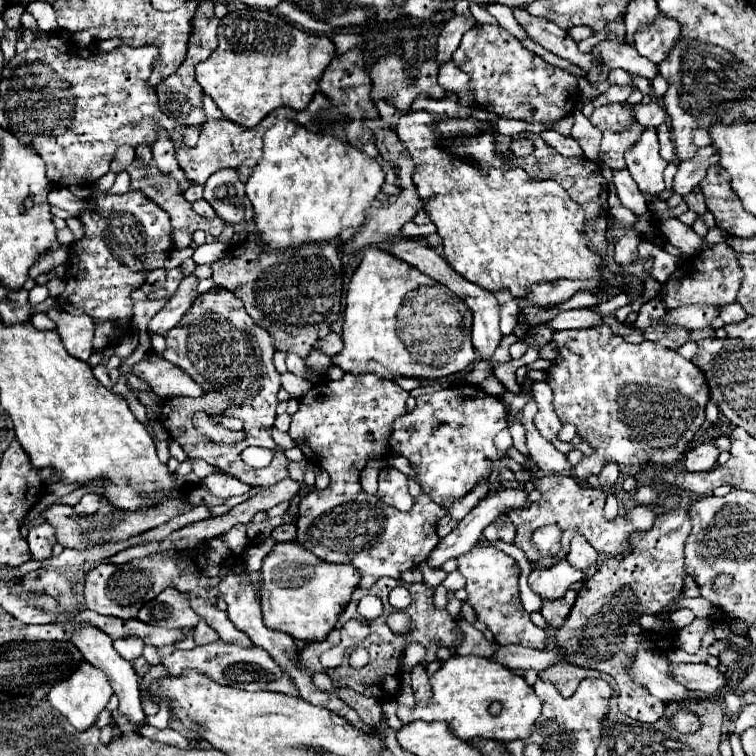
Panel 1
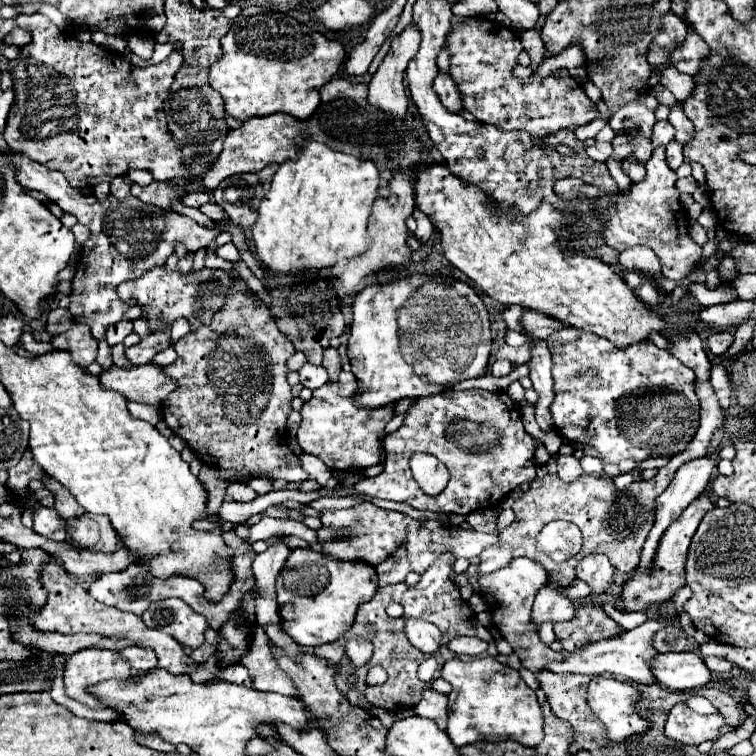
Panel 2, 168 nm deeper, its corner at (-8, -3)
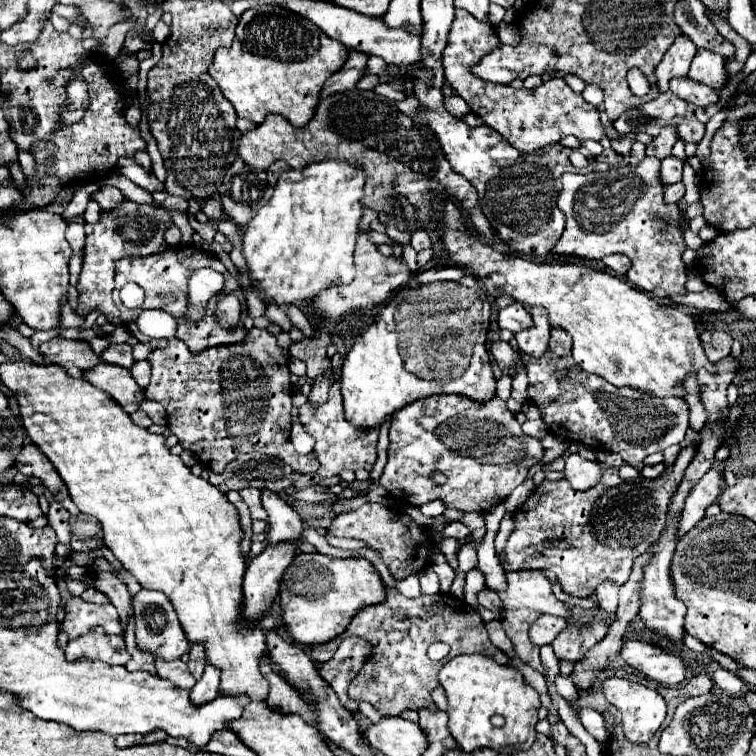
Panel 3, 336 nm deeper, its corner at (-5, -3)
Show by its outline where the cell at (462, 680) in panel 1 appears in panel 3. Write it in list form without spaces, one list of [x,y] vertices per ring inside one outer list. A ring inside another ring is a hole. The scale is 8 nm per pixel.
[[[456,656],[440,668],[440,684],[448,698],[448,730],[466,752],[476,748],[516,748],[528,750],[536,740],[536,722],[540,708],[540,694],[526,684],[522,674],[512,666],[502,666],[488,656]],[[500,714],[504,726],[496,728],[490,718]]]

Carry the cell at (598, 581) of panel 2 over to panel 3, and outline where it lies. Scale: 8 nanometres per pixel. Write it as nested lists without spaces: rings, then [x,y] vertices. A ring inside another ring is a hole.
[[[602,582],[594,590],[594,598],[598,600],[600,608],[606,612],[614,612],[618,606],[618,584],[616,582]]]

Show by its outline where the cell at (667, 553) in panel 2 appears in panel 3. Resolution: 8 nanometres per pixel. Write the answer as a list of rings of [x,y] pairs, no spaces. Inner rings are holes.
[[[722,466],[710,468],[688,494],[688,498],[684,502],[684,510],[682,510],[682,520],[678,526],[678,538],[684,538],[684,534],[688,534],[688,530],[692,526],[696,526],[696,522],[700,522],[700,518],[704,518],[706,508],[712,502],[716,502],[716,498],[720,496],[720,486],[722,486],[720,470],[722,470]]]

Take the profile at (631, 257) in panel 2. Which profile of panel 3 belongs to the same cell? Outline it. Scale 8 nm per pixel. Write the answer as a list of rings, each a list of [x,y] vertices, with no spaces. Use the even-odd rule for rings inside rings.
[[[612,254],[612,256],[604,256],[602,258],[602,262],[610,268],[610,270],[614,270],[616,274],[626,274],[628,270],[630,270],[630,262],[628,262],[628,258],[624,256],[624,254]]]

